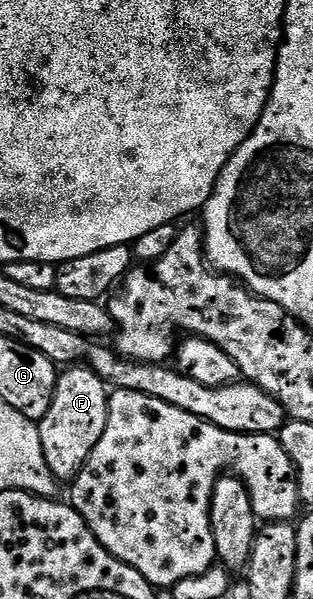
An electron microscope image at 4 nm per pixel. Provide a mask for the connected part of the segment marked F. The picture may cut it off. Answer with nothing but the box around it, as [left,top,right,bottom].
[38,365,109,481]

